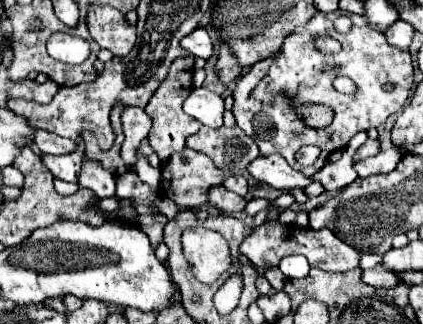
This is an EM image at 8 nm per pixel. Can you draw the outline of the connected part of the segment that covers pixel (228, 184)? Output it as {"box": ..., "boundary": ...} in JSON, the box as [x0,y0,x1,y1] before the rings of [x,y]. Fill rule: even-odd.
{"box":[224,175,248,197],"boundary":[[[230,175],[230,177],[224,181],[224,187],[226,187],[228,191],[234,191],[234,193],[242,195],[242,197],[248,193],[248,183],[246,183],[246,179],[244,179],[242,175]]]}

